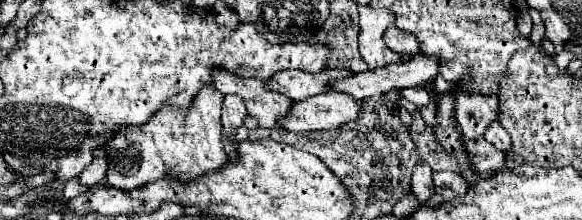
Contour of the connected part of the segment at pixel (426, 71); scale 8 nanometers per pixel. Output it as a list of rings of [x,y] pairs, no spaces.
[[[417,53],[409,63],[397,63],[373,71],[355,73],[347,79],[331,83],[331,89],[347,93],[357,101],[363,101],[371,95],[383,95],[391,89],[421,87],[425,81],[437,77],[437,65],[437,59]]]

